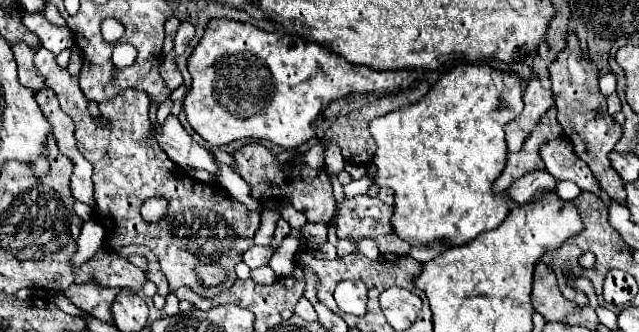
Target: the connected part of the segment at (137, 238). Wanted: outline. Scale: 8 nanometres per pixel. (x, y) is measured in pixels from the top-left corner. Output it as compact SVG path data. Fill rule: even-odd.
M39 49L35 53L35 65L47 79L47 85L57 93L61 109L73 119L77 149L93 165L93 219L105 227L105 249L115 251L129 243L143 243L153 251L171 287L165 303L165 315L177 313L179 299L175 297L175 289L179 287L189 287L209 299L229 289L237 279L233 270L235 263L239 263L243 253L253 245L253 235L259 227L259 213L233 199L223 187L199 183L187 177L181 167L169 161L169 157L159 149L157 143L151 143L151 139L147 139L147 127L151 129L147 93L125 89L121 97L113 97L113 101L101 101L99 117L105 117L107 125L99 125L99 117L91 117L87 109L89 99L77 85L79 77L73 77L67 69L59 67L55 55L47 49ZM149 197L165 197L169 201L165 219L161 219L159 223L147 223L141 217L139 209ZM205 259L223 263L229 275L227 283L213 289L205 289L197 283L193 267L197 263L203 263Z

